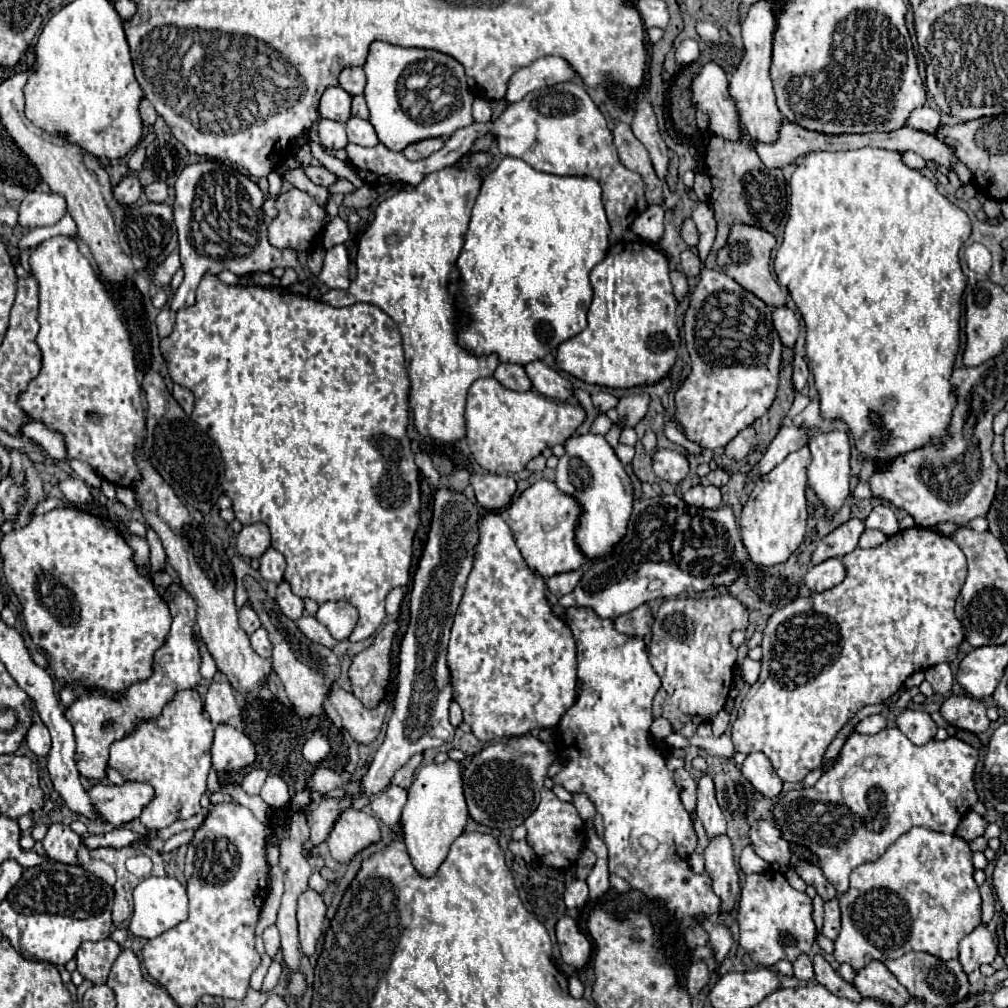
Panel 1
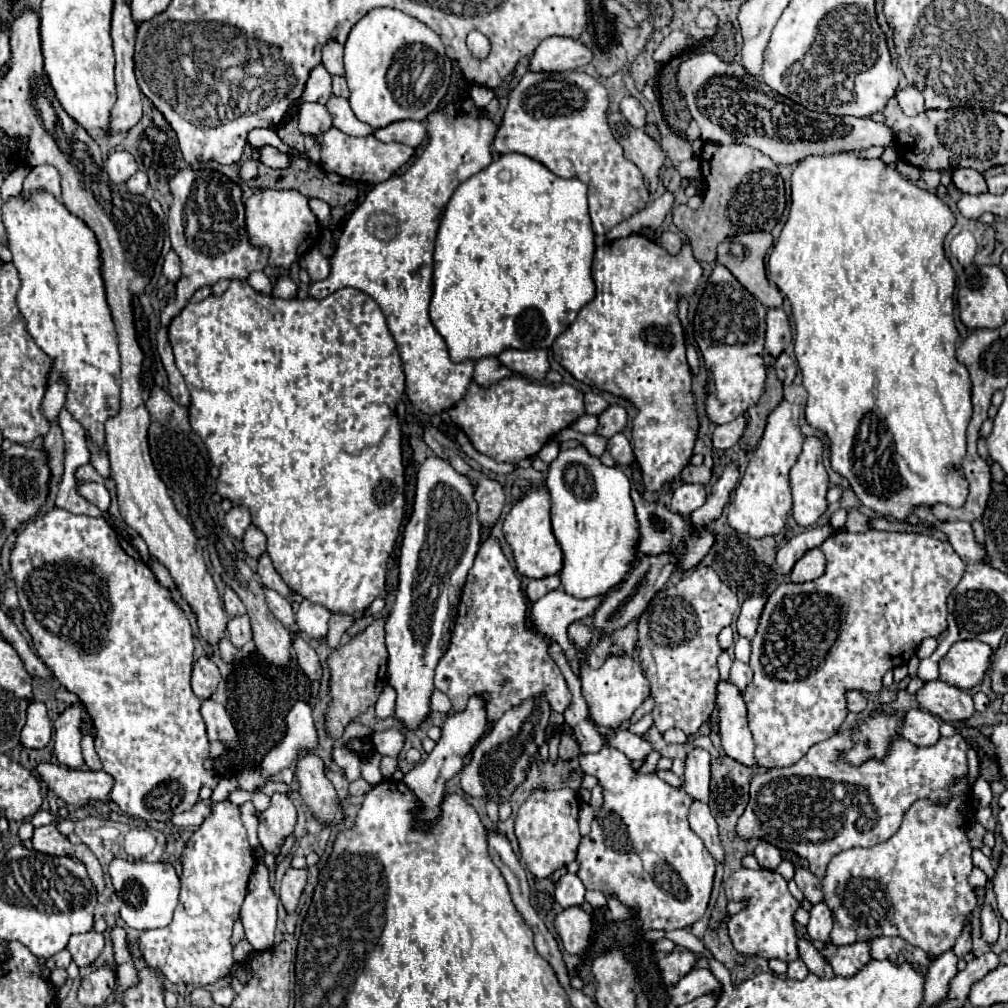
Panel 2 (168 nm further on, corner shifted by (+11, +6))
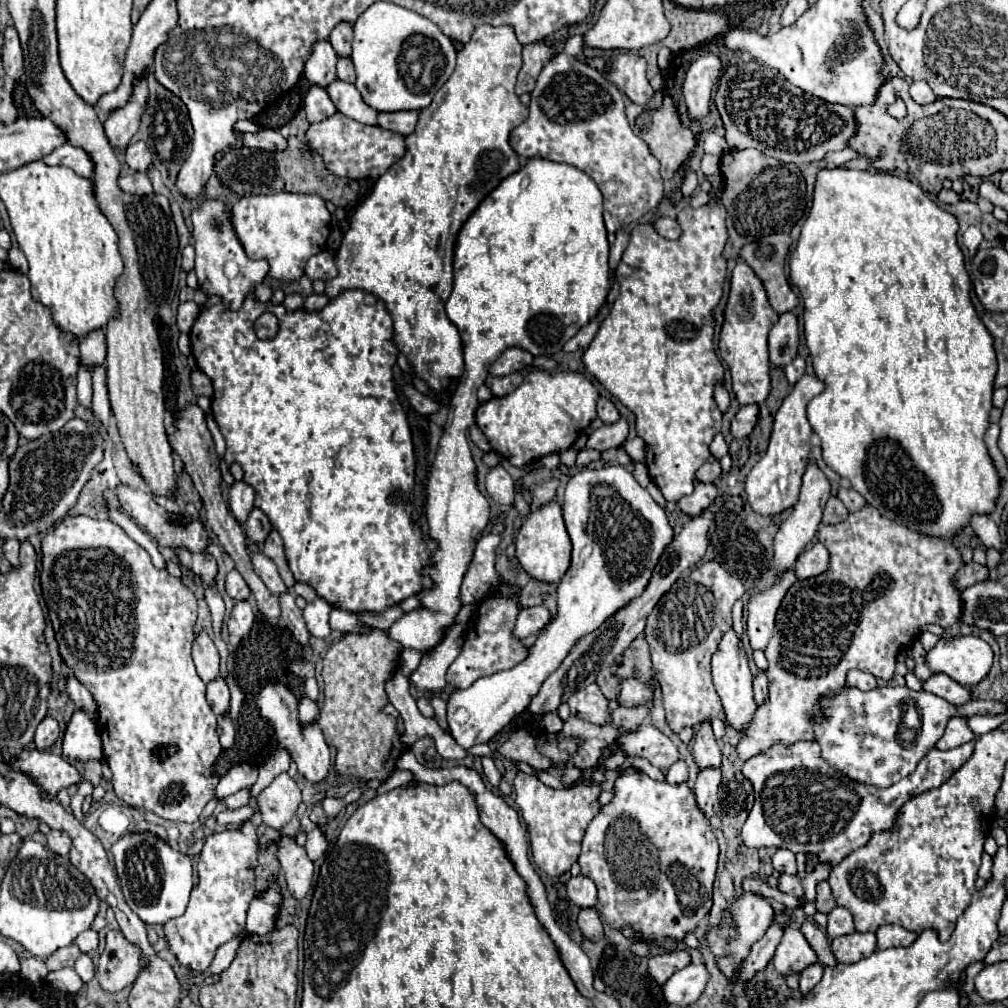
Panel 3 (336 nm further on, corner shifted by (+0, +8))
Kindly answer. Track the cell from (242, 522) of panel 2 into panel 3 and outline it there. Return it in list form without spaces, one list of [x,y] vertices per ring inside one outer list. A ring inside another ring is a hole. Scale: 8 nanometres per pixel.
[[[235,481],[229,487],[229,507],[239,523],[243,523],[247,519],[249,511],[253,509],[253,499],[255,499],[255,491],[249,483]]]

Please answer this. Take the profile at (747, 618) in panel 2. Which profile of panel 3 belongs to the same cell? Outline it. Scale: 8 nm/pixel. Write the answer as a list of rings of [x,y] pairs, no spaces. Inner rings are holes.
[[[787,571],[785,575],[779,577],[779,581],[769,591],[757,593],[749,599],[745,609],[747,609],[747,633],[749,633],[749,641],[753,649],[767,647],[773,633],[777,607],[781,605],[785,591],[793,585],[795,579],[797,577],[793,575],[793,571]]]

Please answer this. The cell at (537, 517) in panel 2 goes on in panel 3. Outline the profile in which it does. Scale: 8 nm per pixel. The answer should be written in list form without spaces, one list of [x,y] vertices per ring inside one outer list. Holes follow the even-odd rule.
[[[547,503],[541,509],[533,511],[525,521],[523,527],[517,531],[517,559],[519,565],[537,581],[543,583],[559,583],[565,571],[569,569],[571,561],[571,541],[565,531],[563,515],[559,503]]]

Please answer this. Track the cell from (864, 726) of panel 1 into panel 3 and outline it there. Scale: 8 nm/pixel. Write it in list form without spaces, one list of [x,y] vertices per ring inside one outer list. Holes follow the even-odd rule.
[[[851,669],[847,673],[847,683],[853,687],[861,687],[861,691],[869,691],[869,689],[877,687],[877,679],[871,673],[859,671],[859,669]]]

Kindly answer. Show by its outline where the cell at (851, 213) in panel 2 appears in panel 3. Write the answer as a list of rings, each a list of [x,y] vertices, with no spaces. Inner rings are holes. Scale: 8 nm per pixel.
[[[839,167],[823,169],[817,175],[811,213],[789,259],[789,277],[799,289],[805,303],[805,341],[813,357],[813,369],[815,375],[825,383],[825,391],[813,397],[807,405],[807,419],[811,423],[811,429],[821,437],[823,461],[827,463],[827,467],[847,479],[851,487],[861,493],[867,503],[873,505],[883,517],[925,537],[939,539],[957,537],[969,525],[969,519],[973,515],[991,515],[997,507],[997,499],[1001,493],[999,473],[983,441],[983,435],[989,427],[989,411],[993,407],[991,397],[997,373],[997,359],[993,349],[993,337],[979,319],[969,297],[971,281],[965,269],[963,253],[957,245],[957,229],[957,219],[951,213],[943,211],[935,201],[931,201],[917,183],[905,177]]]

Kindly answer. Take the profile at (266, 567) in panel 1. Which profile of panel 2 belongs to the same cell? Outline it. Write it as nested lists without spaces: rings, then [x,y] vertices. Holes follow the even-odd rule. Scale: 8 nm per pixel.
[[[250,525],[250,529],[248,529],[246,535],[244,535],[244,551],[246,551],[252,559],[260,559],[260,557],[266,553],[266,537],[264,537],[264,533],[262,533],[258,527],[254,527],[254,525]]]

